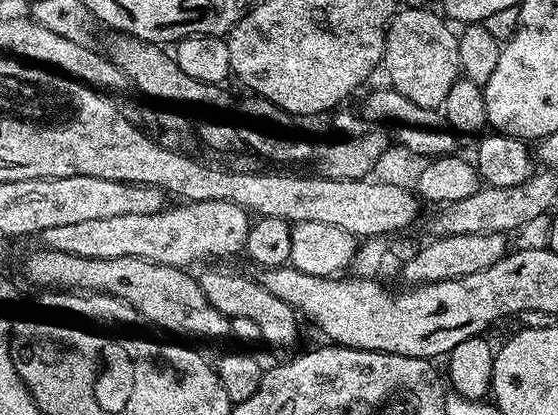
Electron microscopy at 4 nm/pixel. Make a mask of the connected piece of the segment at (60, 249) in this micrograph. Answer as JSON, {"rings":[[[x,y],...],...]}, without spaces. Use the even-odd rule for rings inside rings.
{"rings":[[[198,201],[197,203],[181,202],[180,207],[167,206],[158,213],[126,213],[119,217],[105,217],[94,221],[82,221],[75,225],[54,225],[54,229],[46,229],[38,236],[39,246],[58,253],[74,253],[74,257],[90,257],[91,259],[109,260],[110,257],[138,257],[146,261],[154,261],[158,265],[191,268],[191,263],[199,259],[218,255],[236,255],[244,251],[248,228],[249,212],[230,201]]]}

